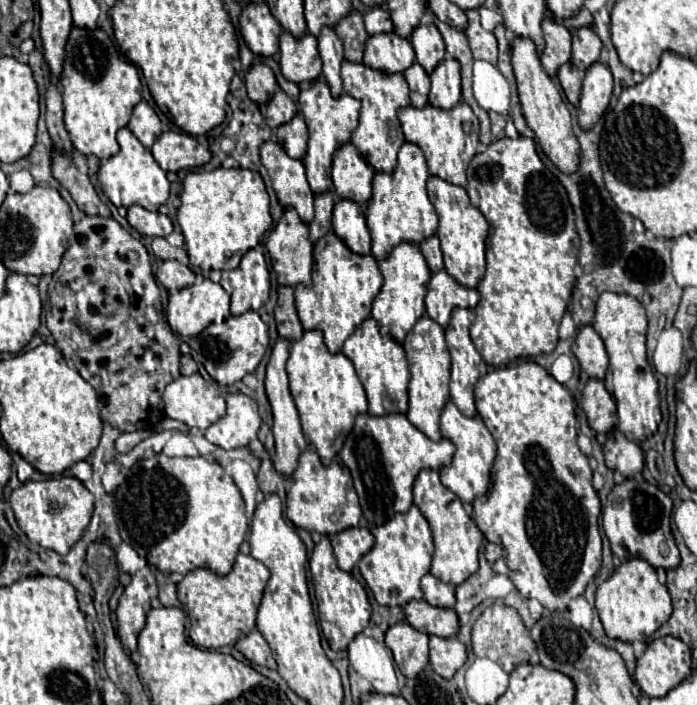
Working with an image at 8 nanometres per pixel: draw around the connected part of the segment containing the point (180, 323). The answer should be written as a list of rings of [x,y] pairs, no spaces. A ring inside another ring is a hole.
[[[211,279],[181,289],[169,297],[167,321],[173,333],[195,337],[213,321],[229,317],[229,295]]]

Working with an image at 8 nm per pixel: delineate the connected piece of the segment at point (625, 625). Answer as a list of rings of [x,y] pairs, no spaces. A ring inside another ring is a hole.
[[[631,559],[615,569],[613,575],[597,589],[595,607],[605,633],[623,643],[645,641],[671,617],[673,611],[667,587],[659,583],[655,569],[649,563],[643,563],[643,559]]]

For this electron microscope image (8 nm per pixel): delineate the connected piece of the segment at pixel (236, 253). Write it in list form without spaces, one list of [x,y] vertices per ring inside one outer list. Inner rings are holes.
[[[217,167],[213,171],[189,171],[183,179],[177,221],[185,237],[191,265],[203,271],[235,269],[241,255],[253,249],[271,227],[265,183],[257,171],[249,169]]]

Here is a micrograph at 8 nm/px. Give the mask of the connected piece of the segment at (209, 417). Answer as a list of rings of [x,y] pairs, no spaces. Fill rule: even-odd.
[[[201,373],[171,381],[163,393],[163,403],[167,417],[201,431],[225,415],[225,399],[219,387],[205,381]]]

